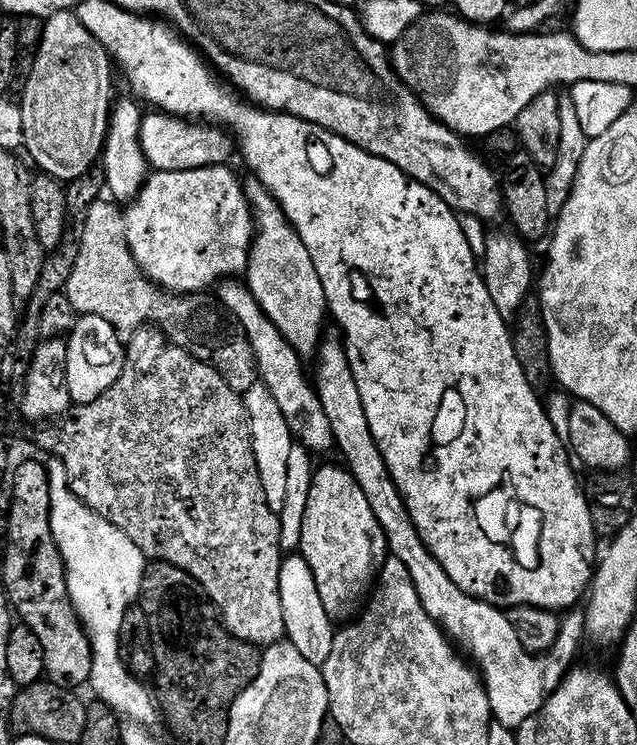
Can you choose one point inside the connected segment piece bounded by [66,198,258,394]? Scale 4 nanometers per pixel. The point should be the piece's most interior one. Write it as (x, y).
(106, 282)

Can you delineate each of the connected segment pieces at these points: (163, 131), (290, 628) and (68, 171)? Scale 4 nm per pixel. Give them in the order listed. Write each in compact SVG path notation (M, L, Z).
M159 110L149 111L143 117L139 145L145 160L148 161L149 169L157 172L181 172L224 166L229 163L232 152L234 156L233 137L225 134L219 127L207 122L193 122L178 116L169 116Z
M288 554L283 557L280 565L280 593L287 643L293 644L298 654L306 658L306 662L324 665L326 658L330 658L336 632L334 622L326 614L326 606L322 606L322 598L318 598L318 582L314 582L314 574L303 556Z
M75 11L54 12L44 20L44 37L35 51L36 60L30 74L23 81L24 97L18 100L21 110L21 130L24 132L23 147L32 155L31 163L40 167L45 176L53 176L61 182L69 182L84 174L101 159L104 138L108 132L109 115L114 105L112 96L112 72L114 61L82 26Z

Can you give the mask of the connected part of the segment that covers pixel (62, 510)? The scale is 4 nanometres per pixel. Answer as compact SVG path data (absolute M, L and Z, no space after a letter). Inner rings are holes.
M59 462L53 463L48 469L50 478L50 526L54 534L54 542L64 559L64 571L68 573L68 589L72 605L84 623L84 630L88 633L88 641L92 643L92 662L95 668L90 681L90 688L97 692L99 699L116 709L121 717L141 726L152 726L154 714L149 708L152 692L146 687L143 679L133 676L125 670L124 663L119 656L119 630L122 627L123 615L128 608L135 605L140 598L140 587L146 567L146 557L118 526L114 526L106 518L102 518L92 508L86 507L82 501L72 493L72 486L68 479L66 466ZM112 672L121 672L120 680Z

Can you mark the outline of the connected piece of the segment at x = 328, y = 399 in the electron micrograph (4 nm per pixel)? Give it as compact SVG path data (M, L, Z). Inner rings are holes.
M325 339L315 357L316 380L314 387L316 396L326 410L326 418L330 418L330 430L336 439L335 447L344 455L343 463L352 477L366 494L366 502L370 502L370 510L378 520L385 538L388 539L388 552L398 557L406 566L416 587L420 604L428 611L429 616L440 625L449 637L464 640L466 647L472 651L476 659L475 667L484 681L484 689L488 692L488 701L492 707L494 720L510 729L519 728L522 722L530 719L565 676L573 671L577 663L576 655L580 652L580 639L586 636L586 620L575 610L569 611L561 619L560 633L547 652L527 652L518 642L518 634L510 626L507 615L495 604L484 600L475 600L467 596L453 580L442 570L442 566L429 552L428 547L420 539L420 532L410 518L404 499L396 489L388 473L386 462L370 434L370 422L366 422L366 412L362 410L362 396L358 394L358 386L352 377L348 353L339 339ZM573 663L573 664L572 664ZM480 667L480 668L479 668Z

